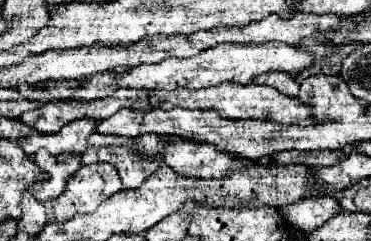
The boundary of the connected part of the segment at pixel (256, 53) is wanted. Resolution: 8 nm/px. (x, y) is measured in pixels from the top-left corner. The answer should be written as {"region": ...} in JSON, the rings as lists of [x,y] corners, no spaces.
{"region":[[[270,41],[262,45],[218,45],[212,49],[206,49],[190,59],[166,59],[162,63],[154,65],[138,65],[128,69],[126,73],[102,73],[102,75],[92,75],[90,79],[82,79],[82,87],[72,89],[72,99],[70,101],[94,101],[102,99],[106,95],[112,95],[116,89],[166,89],[174,91],[178,87],[186,89],[202,89],[202,87],[214,87],[224,81],[232,83],[252,83],[252,79],[260,73],[266,71],[286,71],[286,73],[296,73],[300,75],[304,69],[312,67],[314,59],[310,57],[308,51],[302,51],[298,47],[290,47],[286,43]]]}

